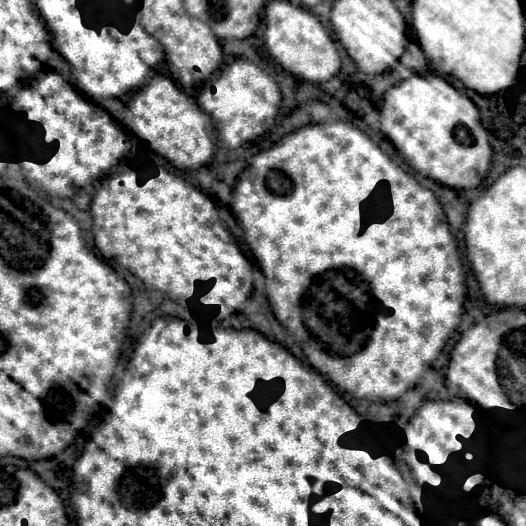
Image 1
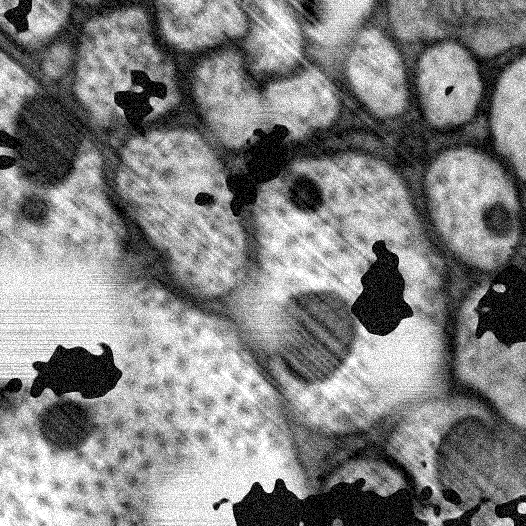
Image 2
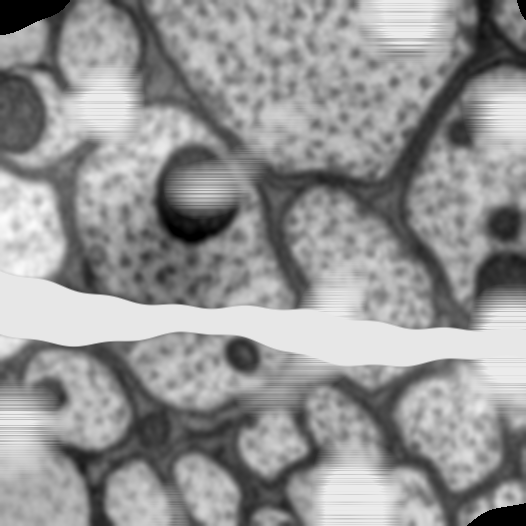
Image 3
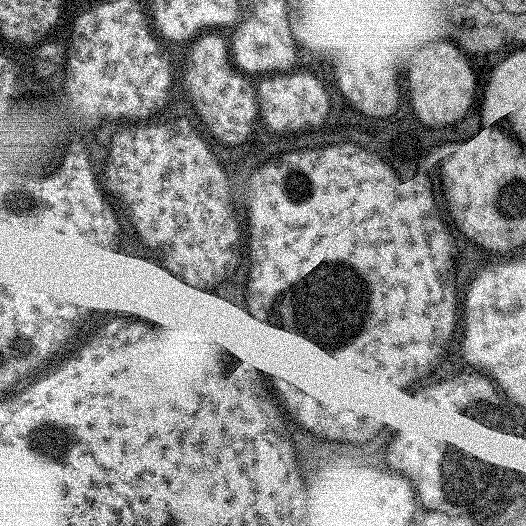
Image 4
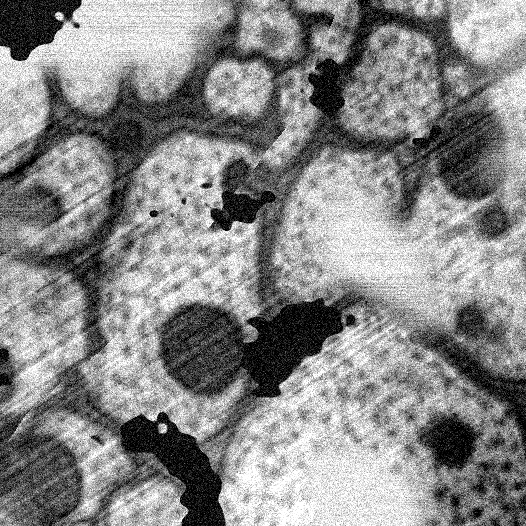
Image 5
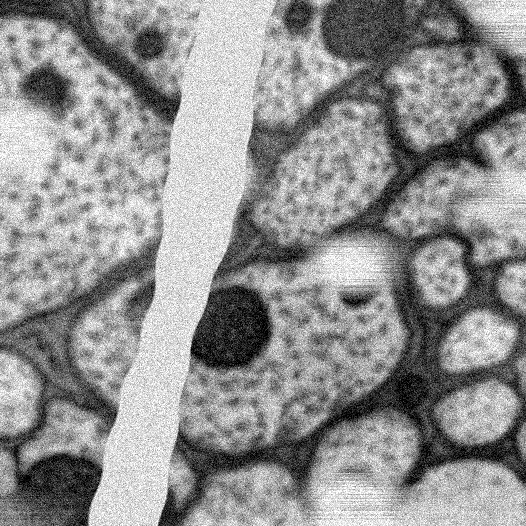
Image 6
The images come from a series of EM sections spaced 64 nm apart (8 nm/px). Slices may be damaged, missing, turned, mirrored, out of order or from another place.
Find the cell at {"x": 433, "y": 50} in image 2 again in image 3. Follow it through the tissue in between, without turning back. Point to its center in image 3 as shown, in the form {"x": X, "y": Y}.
{"x": 136, "y": 500}

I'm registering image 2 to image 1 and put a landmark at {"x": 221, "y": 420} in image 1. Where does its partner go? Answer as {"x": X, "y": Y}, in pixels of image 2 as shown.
{"x": 166, "y": 393}

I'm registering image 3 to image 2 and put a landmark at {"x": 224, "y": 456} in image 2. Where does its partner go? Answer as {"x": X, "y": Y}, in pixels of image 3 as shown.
{"x": 246, "y": 48}

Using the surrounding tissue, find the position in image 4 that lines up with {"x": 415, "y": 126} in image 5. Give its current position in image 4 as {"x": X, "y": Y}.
{"x": 92, "y": 105}

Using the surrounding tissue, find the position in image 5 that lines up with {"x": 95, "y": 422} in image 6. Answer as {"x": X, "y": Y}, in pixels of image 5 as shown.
{"x": 108, "y": 440}

